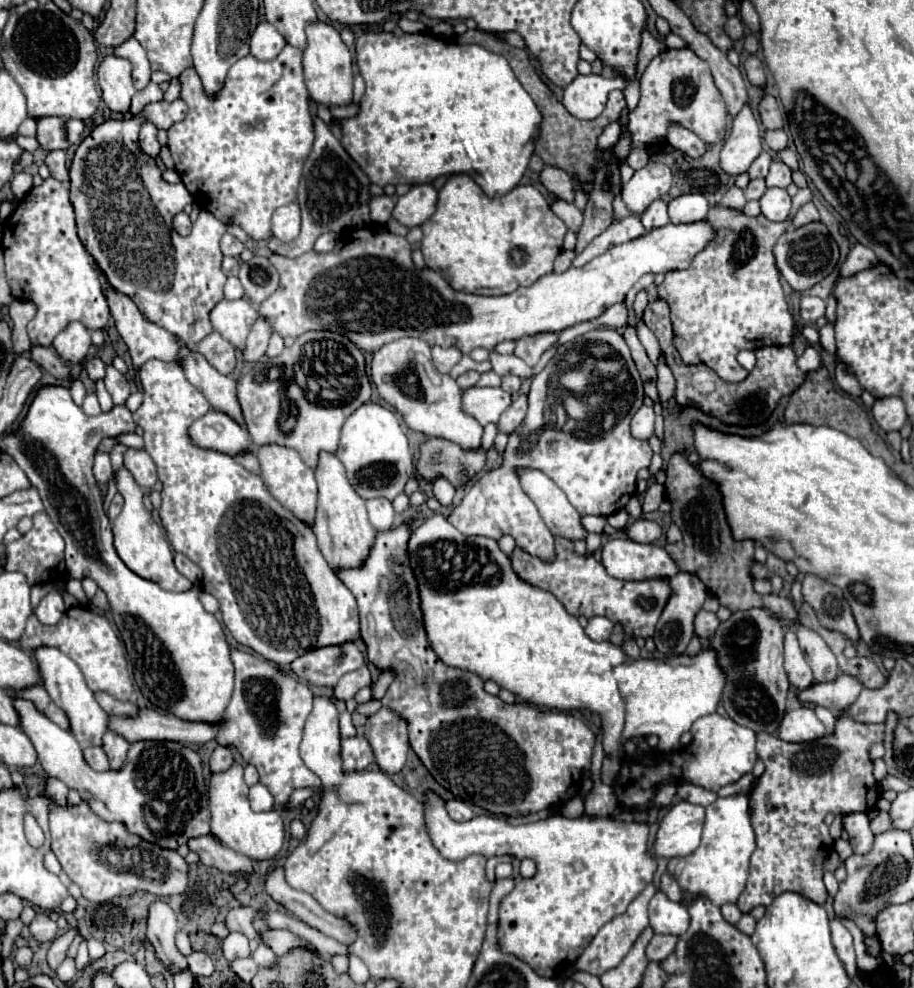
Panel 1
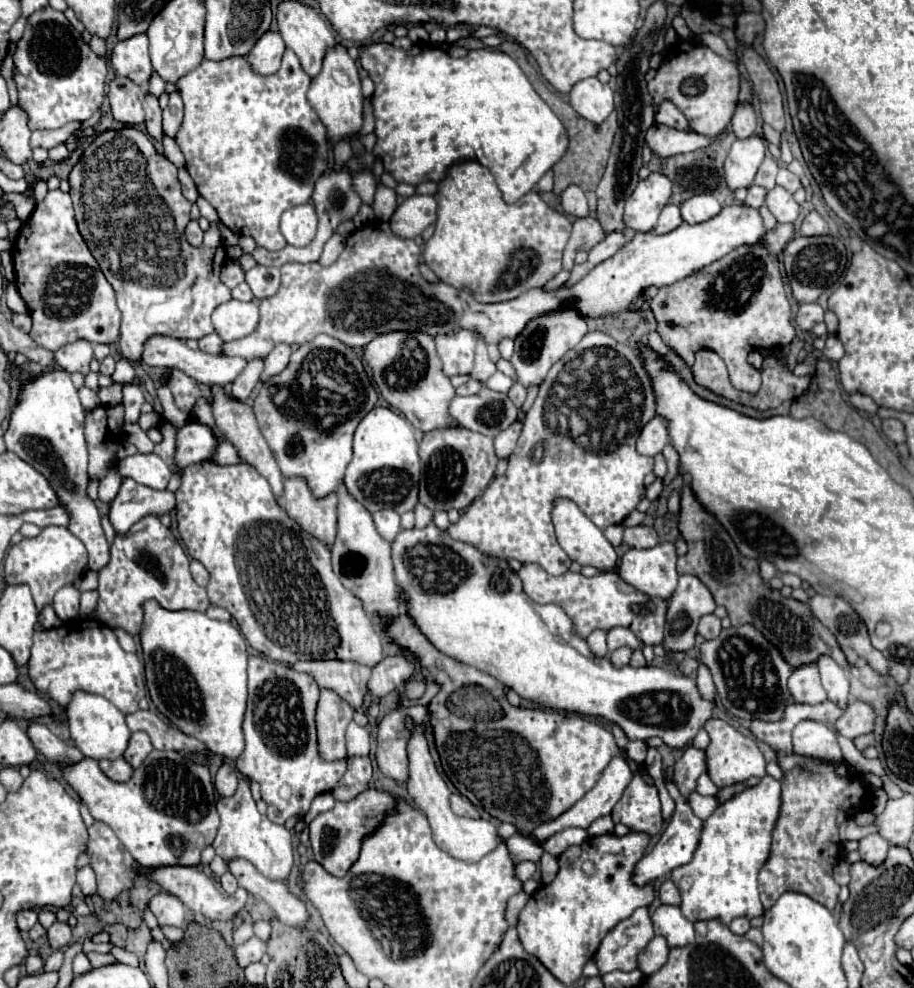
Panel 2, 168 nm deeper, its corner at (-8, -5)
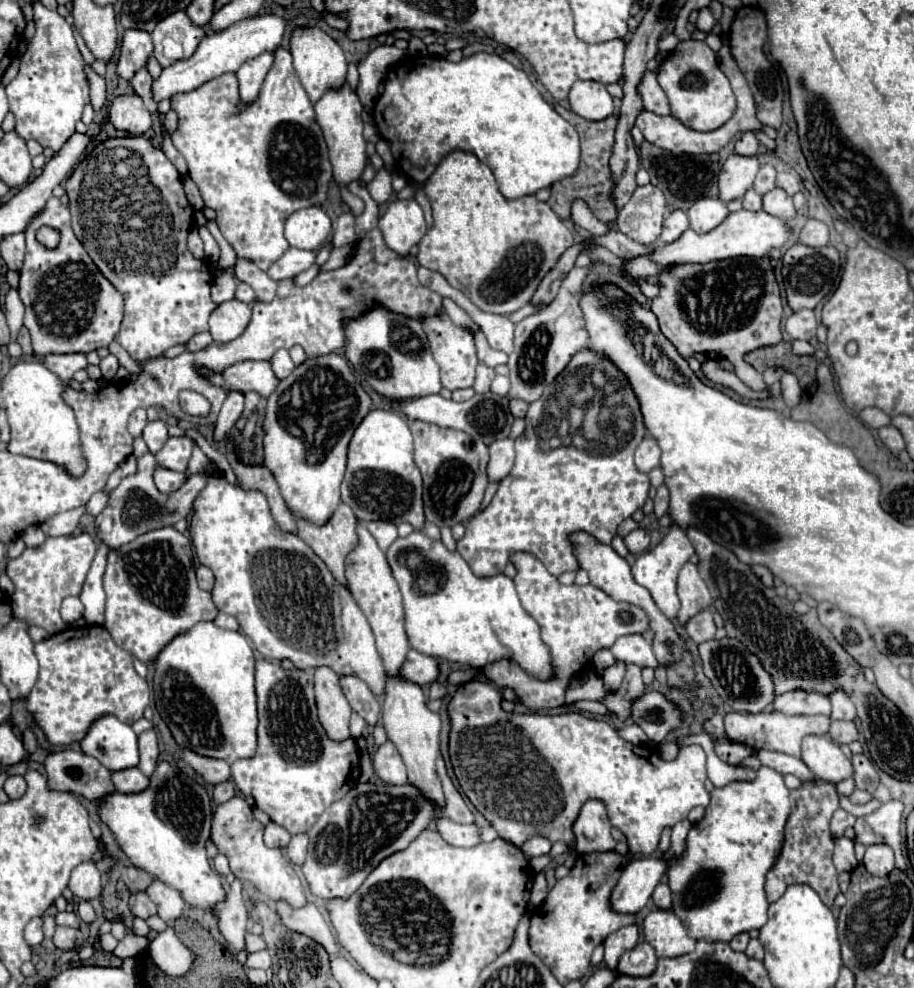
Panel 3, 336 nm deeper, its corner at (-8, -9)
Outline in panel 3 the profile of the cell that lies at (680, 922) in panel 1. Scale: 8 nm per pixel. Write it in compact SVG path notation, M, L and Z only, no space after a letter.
M653 911L645 917L643 921L643 937L645 941L655 949L657 957L679 957L685 953L691 953L695 949L695 939L691 939L685 931L685 925L681 923L681 919L677 919L677 915L673 911Z

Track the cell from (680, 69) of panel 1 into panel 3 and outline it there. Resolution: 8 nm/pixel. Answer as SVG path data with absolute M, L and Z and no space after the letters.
M679 41L663 61L661 71L657 71L657 81L669 99L671 115L695 131L713 131L725 125L735 113L735 95L729 79L719 69L717 55L705 41Z

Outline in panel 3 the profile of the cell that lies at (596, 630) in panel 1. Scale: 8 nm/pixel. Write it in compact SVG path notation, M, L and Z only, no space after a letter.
M625 635L621 639L615 641L615 645L611 647L611 653L617 661L623 661L623 663L635 663L639 665L641 669L643 667L657 667L657 659L653 655L653 649L651 649L651 643L643 637L643 635Z

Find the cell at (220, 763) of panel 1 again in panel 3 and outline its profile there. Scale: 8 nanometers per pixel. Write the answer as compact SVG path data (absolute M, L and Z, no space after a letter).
M225 781L225 783L215 785L215 791L213 791L213 801L219 805L219 803L229 801L233 795L235 795L235 787L233 787L233 783L231 783L231 781Z

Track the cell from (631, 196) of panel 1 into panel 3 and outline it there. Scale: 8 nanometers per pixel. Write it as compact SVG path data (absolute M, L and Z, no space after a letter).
M653 185L637 187L631 201L619 211L617 229L637 243L653 245L661 235L665 197Z

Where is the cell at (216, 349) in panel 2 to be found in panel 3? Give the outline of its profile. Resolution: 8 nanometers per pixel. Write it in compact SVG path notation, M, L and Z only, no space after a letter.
M197 333L197 335L193 335L193 337L185 343L185 347L187 347L187 351L201 351L201 349L205 349L211 341L213 341L213 339L211 339L209 333Z

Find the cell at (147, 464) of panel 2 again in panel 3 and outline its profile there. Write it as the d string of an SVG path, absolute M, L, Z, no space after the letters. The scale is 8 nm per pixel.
M163 467L155 469L155 485L161 493L173 493L177 491L183 483L187 481L187 473L177 473L177 471L169 471Z

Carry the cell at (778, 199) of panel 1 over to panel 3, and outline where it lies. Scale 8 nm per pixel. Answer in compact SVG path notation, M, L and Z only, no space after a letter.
M773 189L763 197L763 211L767 211L769 215L775 215L779 219L785 219L785 221L791 221L797 215L791 197L785 195L785 191L781 191L781 189Z

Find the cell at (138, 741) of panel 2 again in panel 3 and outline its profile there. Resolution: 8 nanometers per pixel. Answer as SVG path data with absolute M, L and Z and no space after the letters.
M155 729L143 731L139 735L139 753L141 753L139 769L145 775L151 775L155 771L157 757L159 757L159 739L157 739L157 731Z

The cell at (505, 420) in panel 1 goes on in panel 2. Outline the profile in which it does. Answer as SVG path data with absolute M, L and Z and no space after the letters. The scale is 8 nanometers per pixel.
M515 421L511 427L507 427L505 431L501 431L495 437L495 451L497 451L499 459L507 459L513 453L515 445L517 445L517 439L521 435L521 429L523 429L523 423Z

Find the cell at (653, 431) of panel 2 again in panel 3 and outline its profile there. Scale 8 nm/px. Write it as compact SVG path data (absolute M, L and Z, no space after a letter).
M647 435L635 451L635 465L641 473L649 473L659 465L659 457L661 457L661 449L657 447L657 441Z

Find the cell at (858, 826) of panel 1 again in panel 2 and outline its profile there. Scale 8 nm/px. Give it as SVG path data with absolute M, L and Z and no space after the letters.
M877 833L865 835L859 841L859 855L869 865L881 865L885 861L887 849L889 849L889 843L881 835L877 835Z

